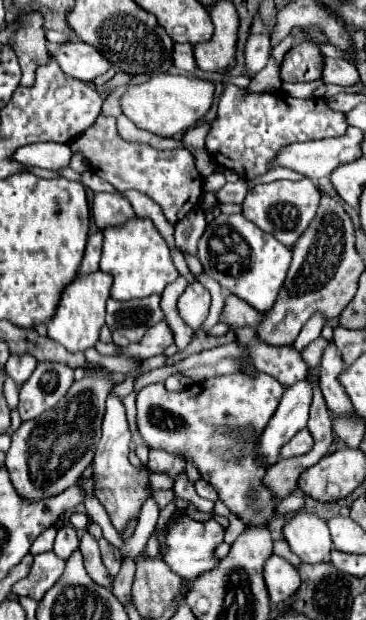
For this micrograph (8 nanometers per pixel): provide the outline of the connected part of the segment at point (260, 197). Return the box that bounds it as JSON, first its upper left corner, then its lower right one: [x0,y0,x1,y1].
[243,179,319,247]

